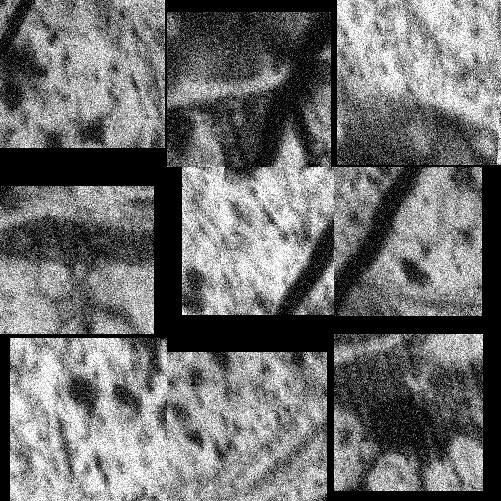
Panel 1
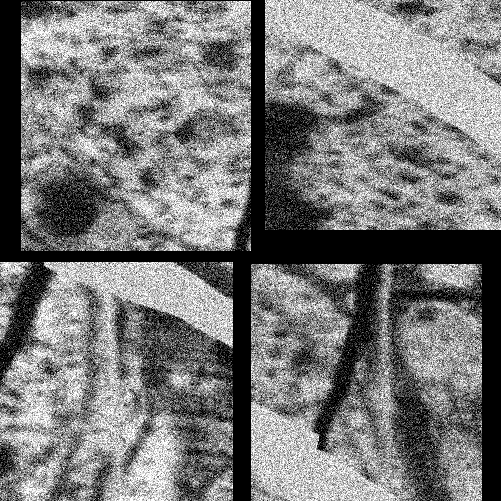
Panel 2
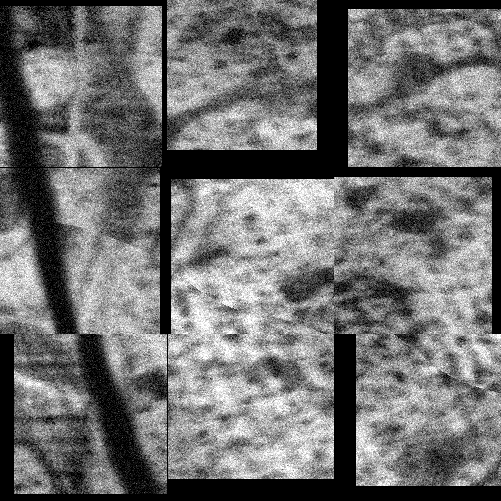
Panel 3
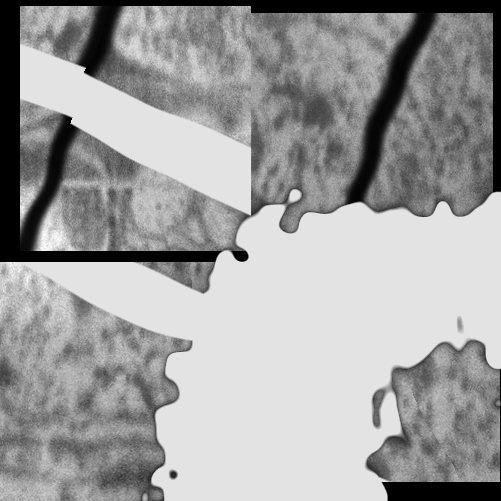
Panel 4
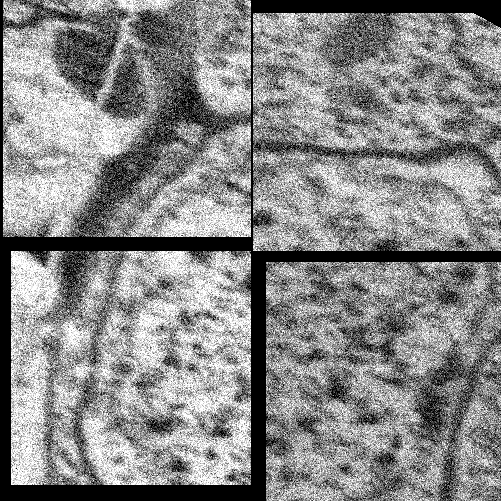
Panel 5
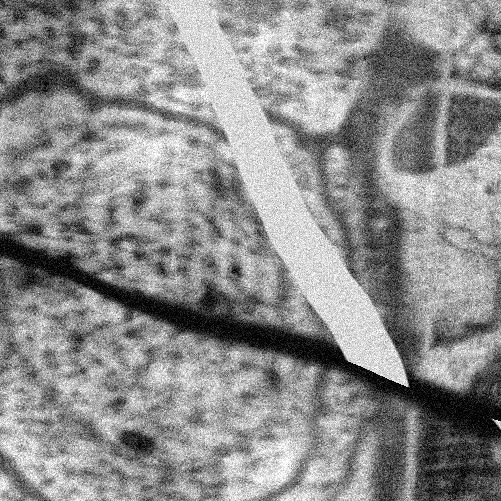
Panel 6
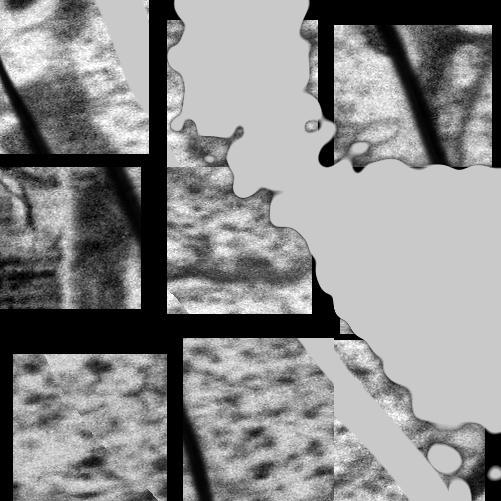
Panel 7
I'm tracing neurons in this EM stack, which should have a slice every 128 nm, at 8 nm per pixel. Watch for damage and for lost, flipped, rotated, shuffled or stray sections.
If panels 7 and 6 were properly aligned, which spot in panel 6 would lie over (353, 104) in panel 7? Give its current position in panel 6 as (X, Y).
(485, 217)

